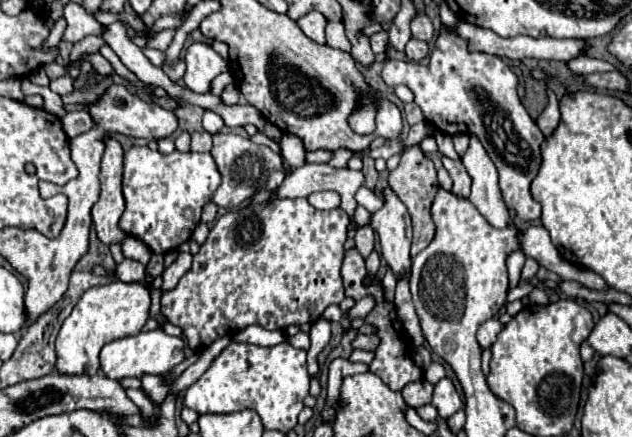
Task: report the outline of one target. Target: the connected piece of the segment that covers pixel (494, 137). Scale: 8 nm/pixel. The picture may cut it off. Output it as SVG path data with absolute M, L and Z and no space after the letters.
M443 27L429 65L387 59L381 77L389 87L407 85L413 91L425 121L435 129L447 135L477 133L499 171L499 187L507 209L517 213L523 221L537 221L541 217L541 205L531 197L529 185L541 167L541 143L545 141L545 135L521 105L517 95L517 75L501 57L469 53L465 41Z

